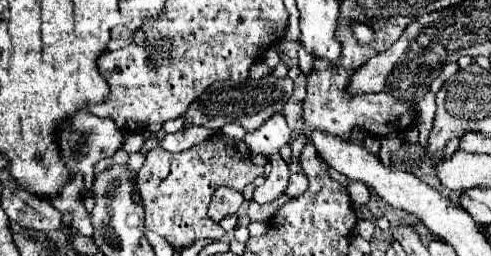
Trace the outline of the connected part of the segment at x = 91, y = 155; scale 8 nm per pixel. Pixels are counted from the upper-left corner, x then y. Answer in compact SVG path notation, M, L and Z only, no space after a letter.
M83 111L81 115L75 115L69 121L69 127L61 131L61 155L65 155L65 163L73 173L83 173L85 183L91 185L93 181L93 165L105 157L113 157L113 153L121 147L123 141L123 131L111 121L111 119L101 119L95 117L93 113Z

